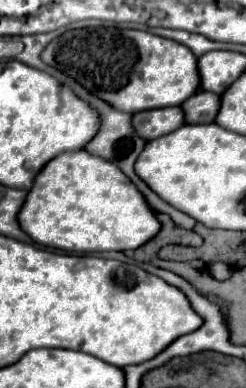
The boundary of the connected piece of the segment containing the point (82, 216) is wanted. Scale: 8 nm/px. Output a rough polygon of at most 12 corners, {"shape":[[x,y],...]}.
{"shape":[[88,151],[38,173],[18,213],[40,245],[132,251],[160,221]]}

